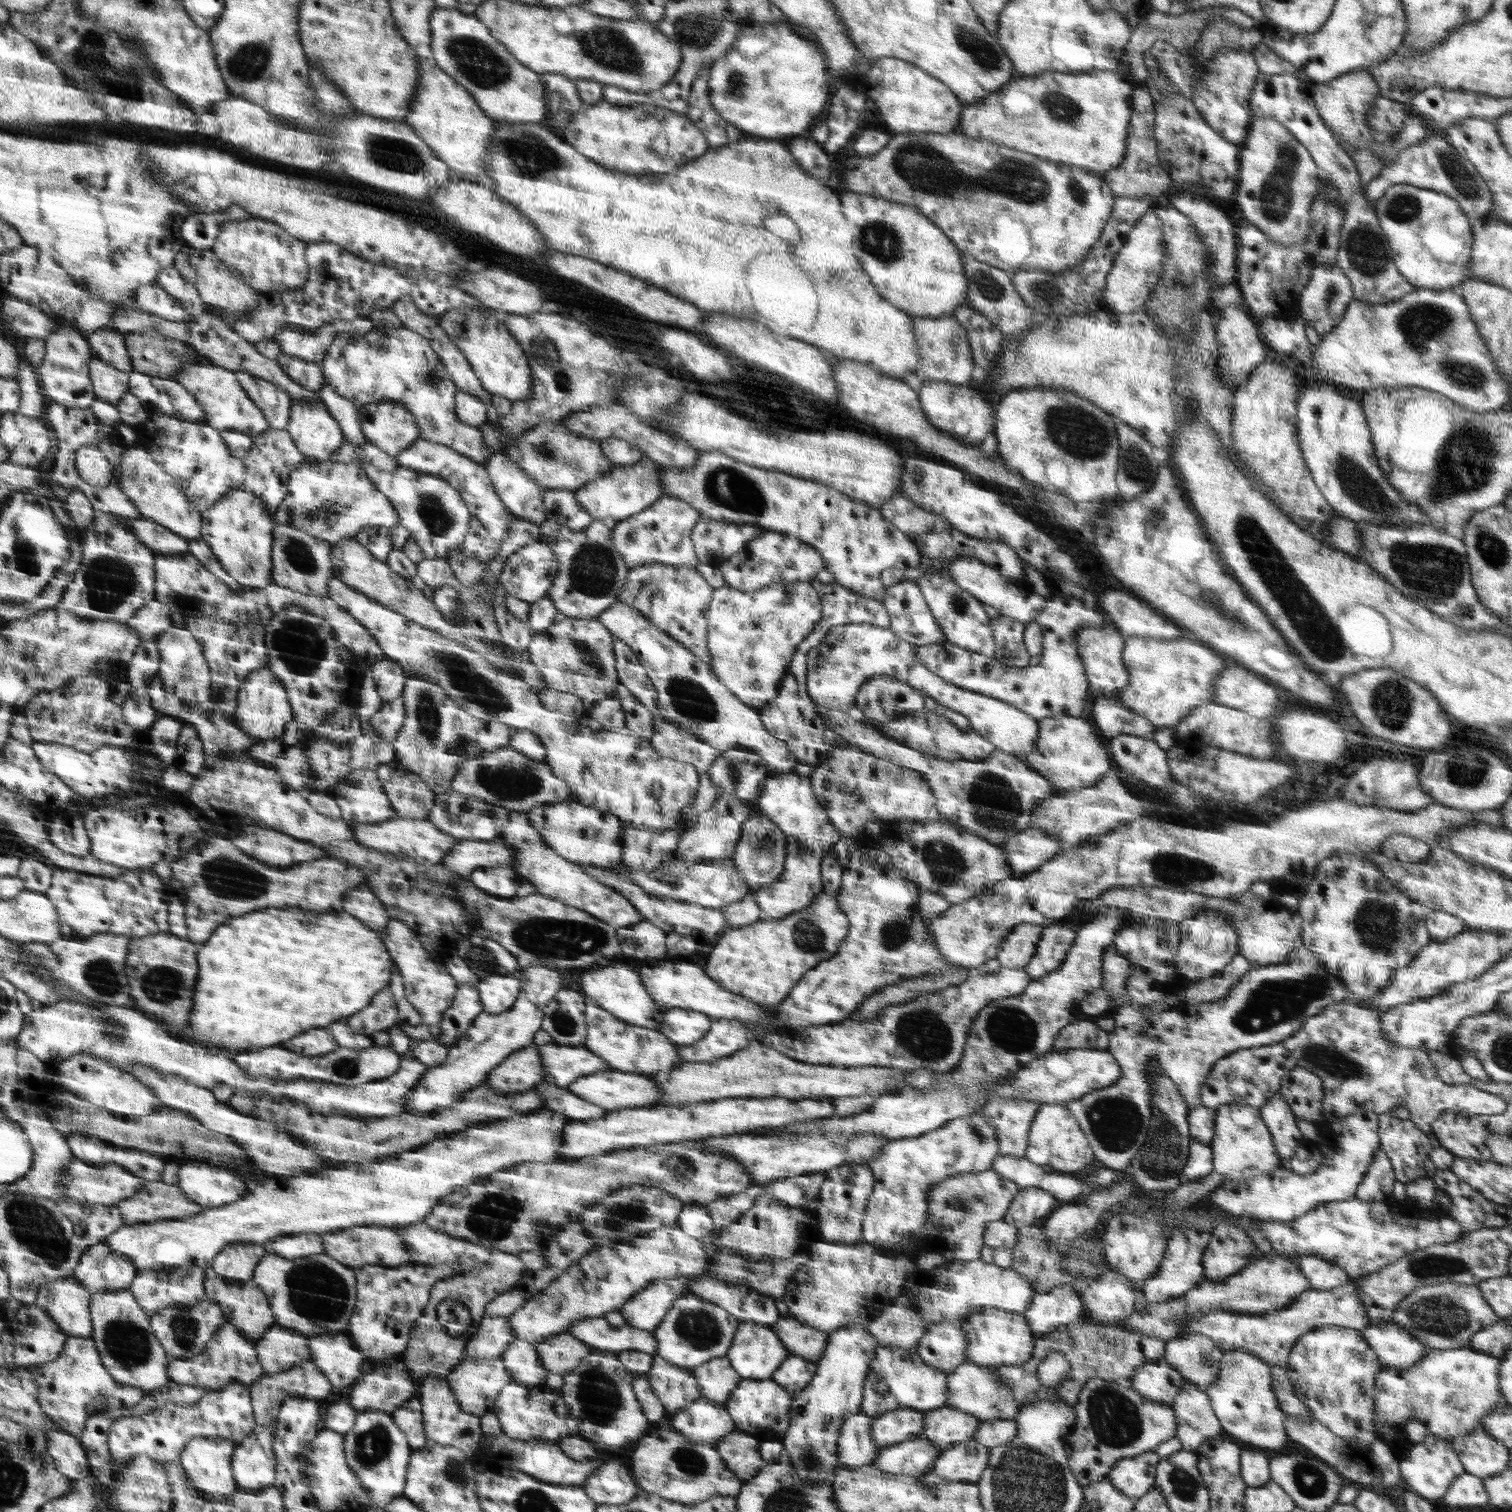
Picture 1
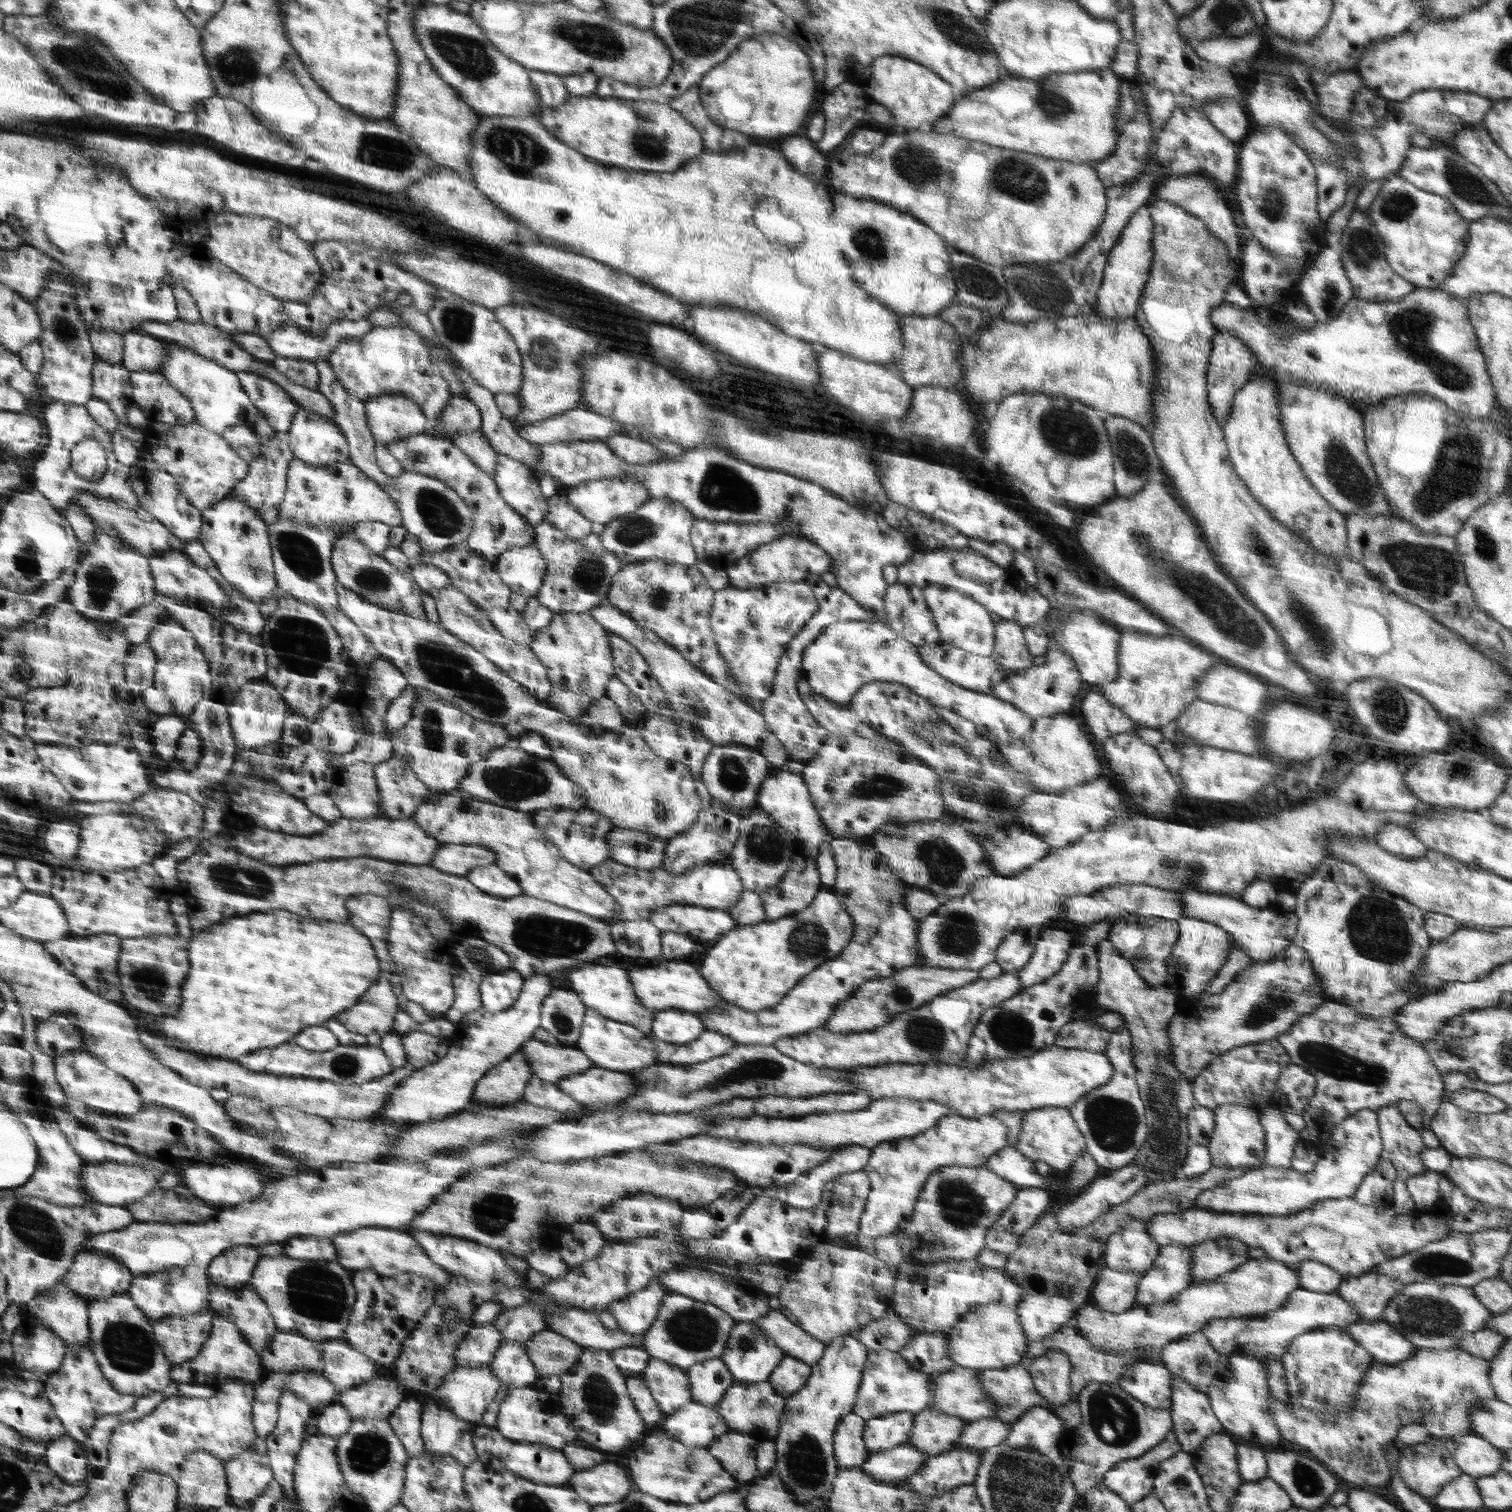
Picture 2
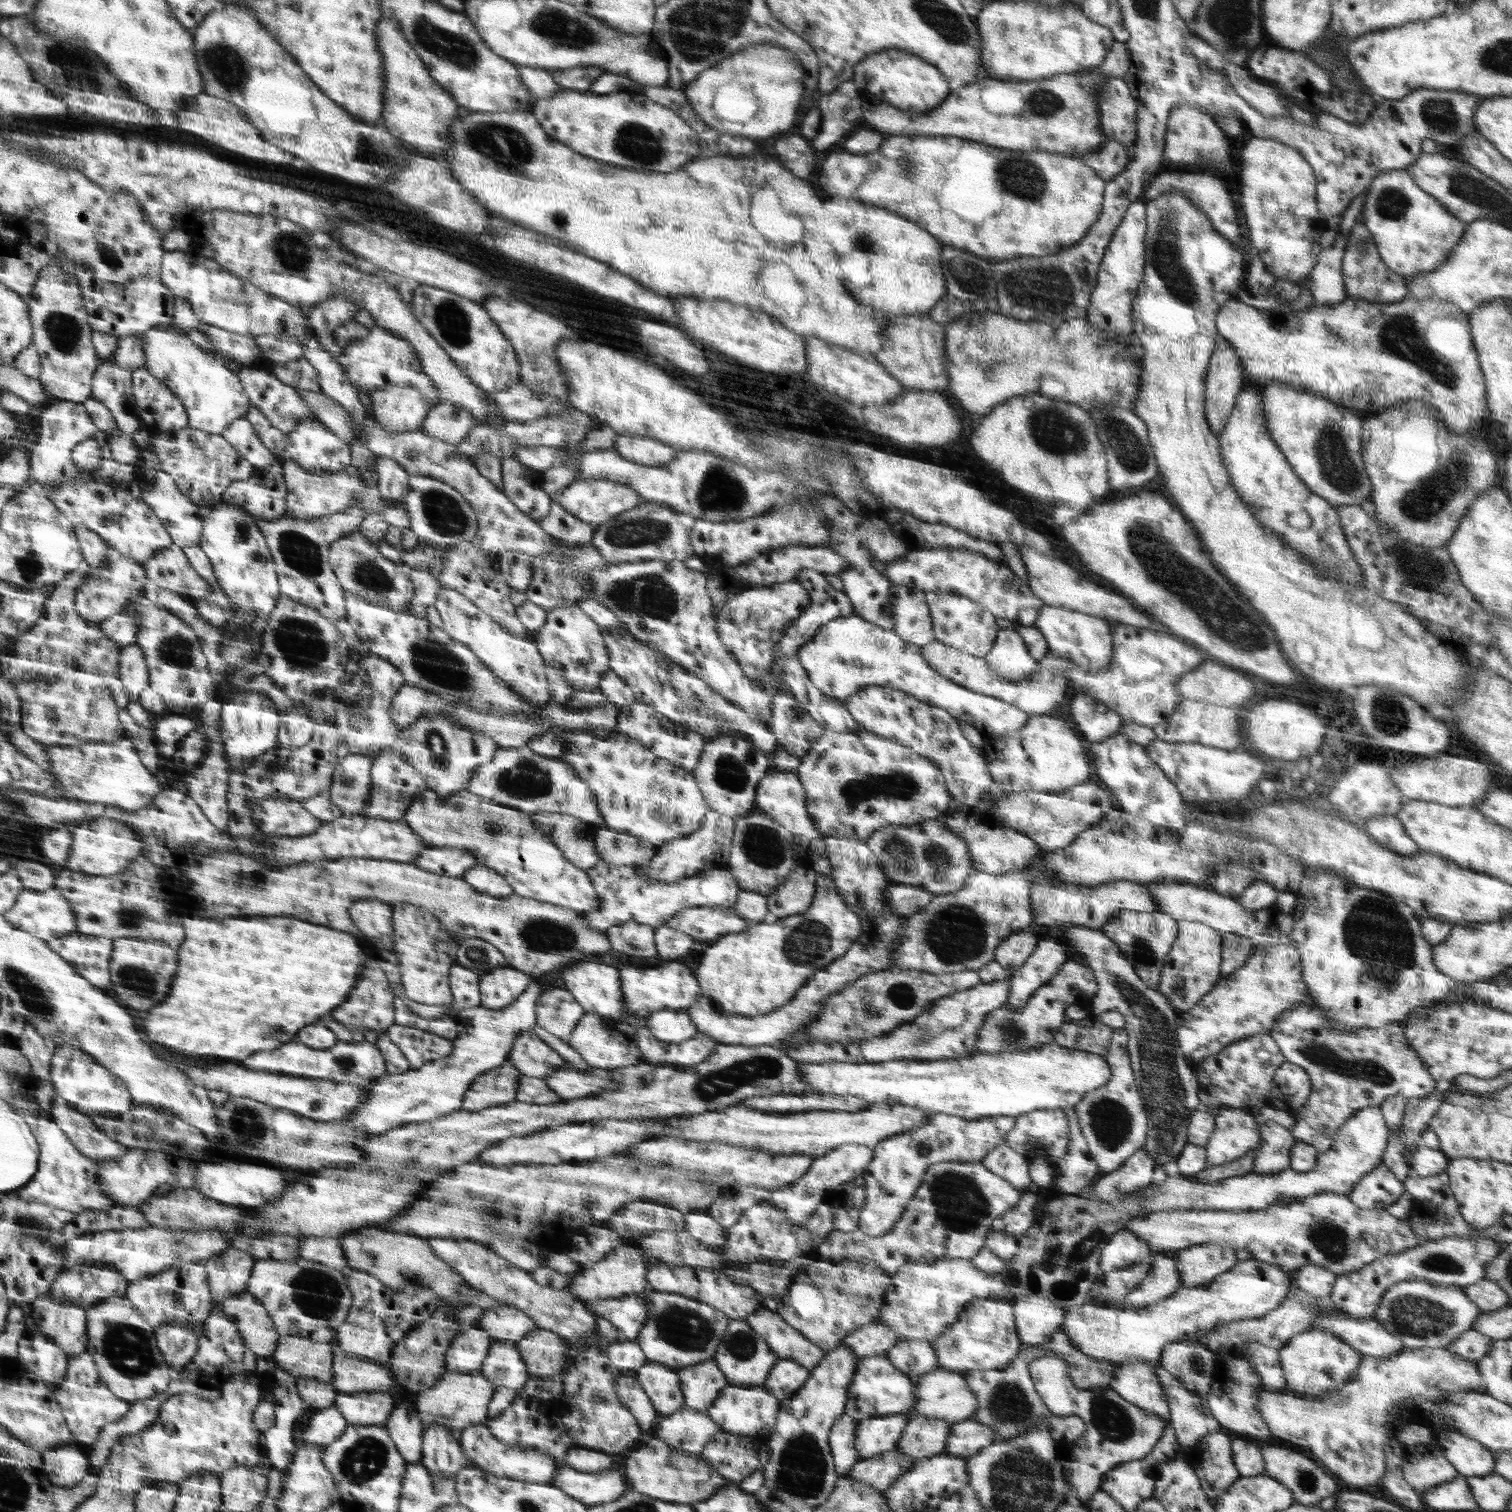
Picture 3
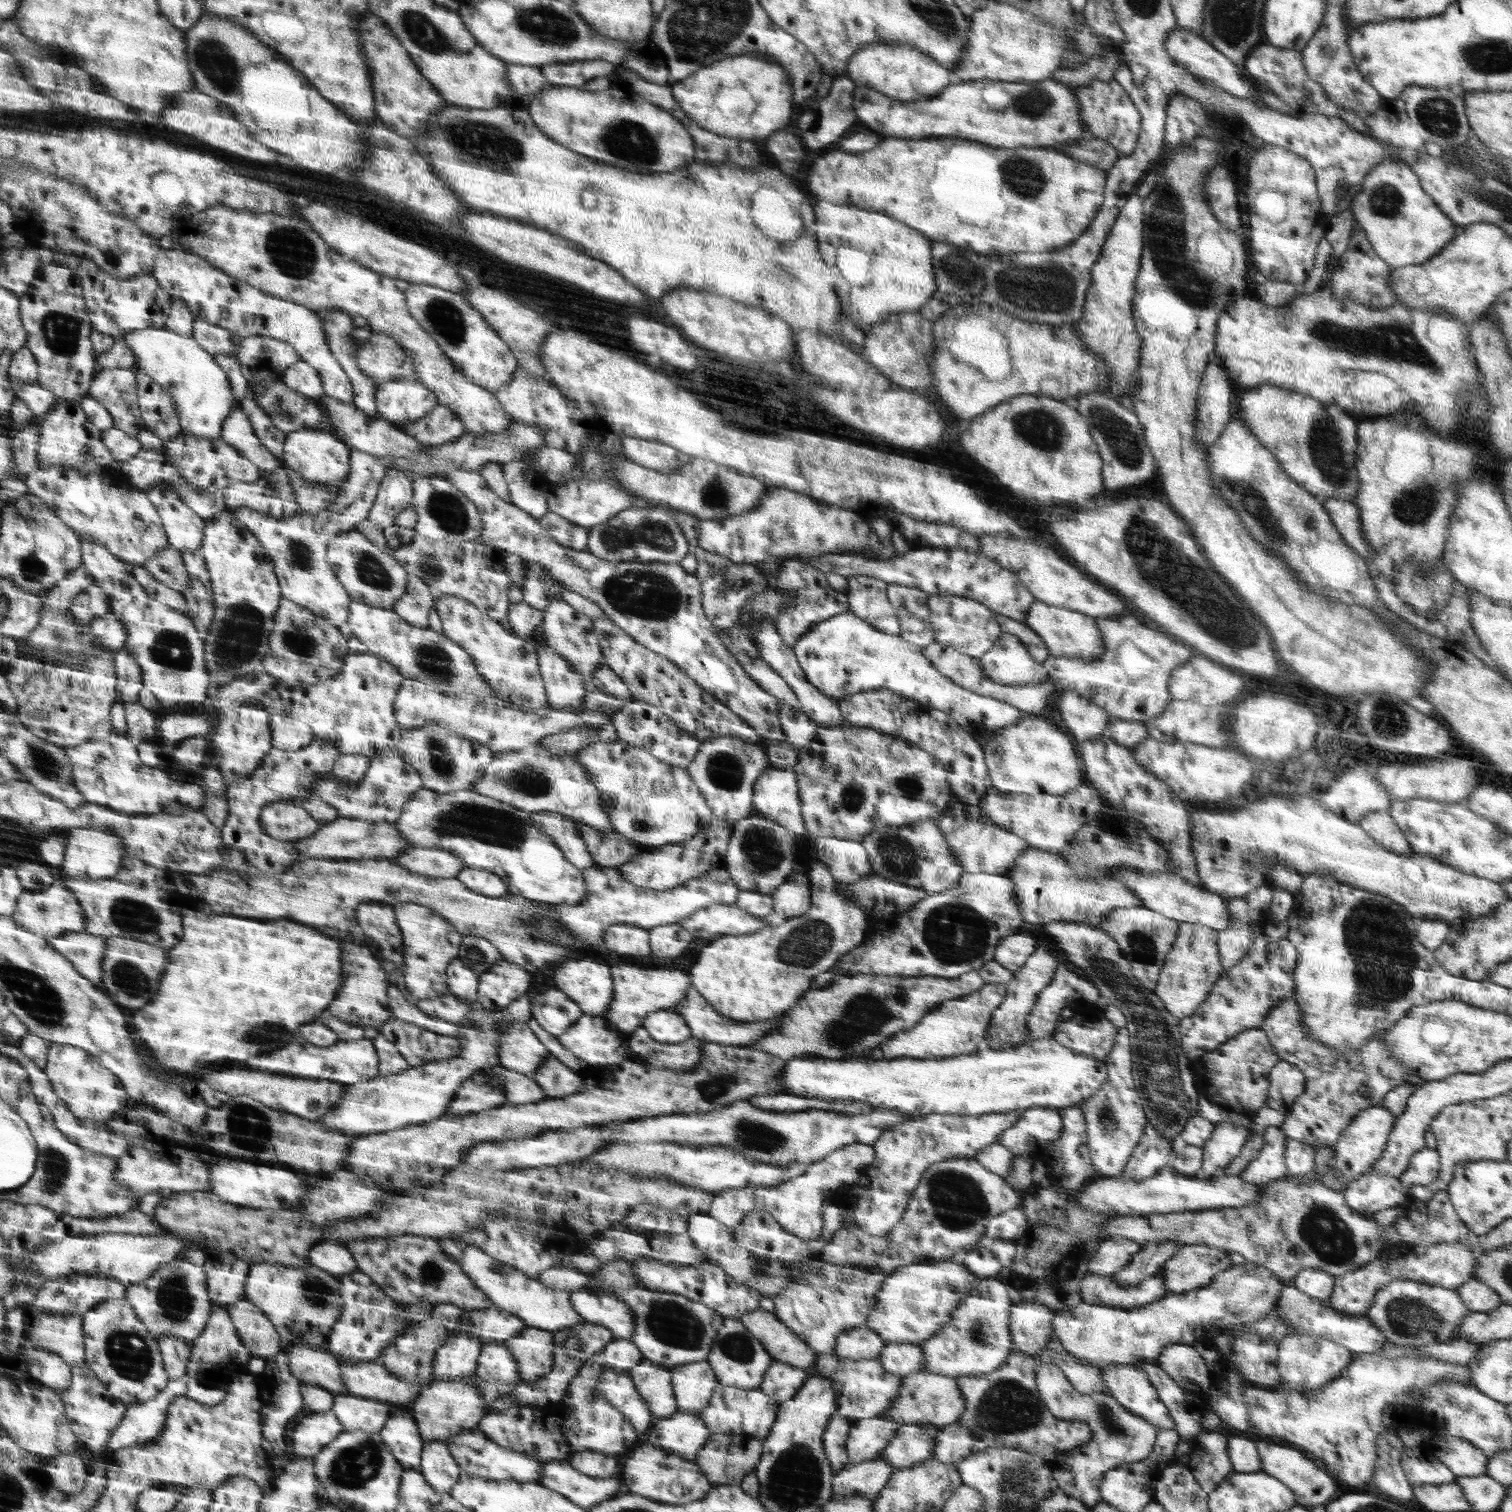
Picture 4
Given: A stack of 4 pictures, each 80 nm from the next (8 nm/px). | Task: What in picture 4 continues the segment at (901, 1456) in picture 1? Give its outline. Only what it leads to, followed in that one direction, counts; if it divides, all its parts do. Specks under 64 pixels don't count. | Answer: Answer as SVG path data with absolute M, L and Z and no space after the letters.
M879 1457L860 1464L850 1463L842 1471L835 1472L832 1495L850 1496L853 1493L875 1499L894 1470L896 1468L890 1466L887 1460Z

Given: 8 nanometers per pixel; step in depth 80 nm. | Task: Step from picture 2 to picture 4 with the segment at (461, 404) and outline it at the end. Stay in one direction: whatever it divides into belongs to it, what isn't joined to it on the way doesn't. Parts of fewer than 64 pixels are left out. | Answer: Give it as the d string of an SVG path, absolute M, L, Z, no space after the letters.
M439 405L430 414L414 423L396 426L421 444L443 445L454 442L465 432L463 420L448 406Z

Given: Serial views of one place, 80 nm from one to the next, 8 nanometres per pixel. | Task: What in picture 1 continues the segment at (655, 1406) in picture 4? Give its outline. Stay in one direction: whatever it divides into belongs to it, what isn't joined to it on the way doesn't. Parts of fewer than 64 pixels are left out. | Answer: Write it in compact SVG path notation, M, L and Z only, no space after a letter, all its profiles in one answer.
M654 1354L647 1374L655 1395L662 1401L668 1413L675 1415L701 1398L700 1387L692 1368L680 1367Z

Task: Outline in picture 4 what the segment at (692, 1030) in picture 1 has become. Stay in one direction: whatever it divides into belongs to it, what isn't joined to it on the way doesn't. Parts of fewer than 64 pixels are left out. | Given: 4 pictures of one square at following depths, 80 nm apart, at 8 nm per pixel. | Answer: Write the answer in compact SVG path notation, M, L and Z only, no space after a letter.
M670 1008L651 1012L643 1020L642 1027L656 1040L670 1044L683 1043L693 1034L685 1017Z

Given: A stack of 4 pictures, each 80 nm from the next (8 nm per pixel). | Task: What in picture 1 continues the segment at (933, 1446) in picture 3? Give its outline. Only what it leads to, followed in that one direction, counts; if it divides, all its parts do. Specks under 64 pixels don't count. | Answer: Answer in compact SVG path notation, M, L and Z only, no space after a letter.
M946 1406L927 1411L923 1421L925 1427L918 1437L928 1439L940 1451L970 1441L983 1422L978 1416Z

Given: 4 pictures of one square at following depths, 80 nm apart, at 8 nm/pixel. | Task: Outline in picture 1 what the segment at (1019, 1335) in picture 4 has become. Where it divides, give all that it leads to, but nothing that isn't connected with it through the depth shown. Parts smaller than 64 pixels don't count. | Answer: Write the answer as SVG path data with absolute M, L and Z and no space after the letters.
M1059 1284L1050 1292L1034 1294L1022 1314L1032 1328L1032 1337L1038 1339L1063 1329L1071 1322L1084 1319L1087 1313L1081 1294L1074 1292L1069 1284Z

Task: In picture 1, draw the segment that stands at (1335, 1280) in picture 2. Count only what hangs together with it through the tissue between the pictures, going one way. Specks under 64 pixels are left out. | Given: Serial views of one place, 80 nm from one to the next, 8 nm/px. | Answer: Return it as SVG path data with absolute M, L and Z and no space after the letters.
M1304 1255L1297 1261L1300 1273L1314 1290L1332 1290L1351 1280L1338 1265L1328 1263L1316 1255Z

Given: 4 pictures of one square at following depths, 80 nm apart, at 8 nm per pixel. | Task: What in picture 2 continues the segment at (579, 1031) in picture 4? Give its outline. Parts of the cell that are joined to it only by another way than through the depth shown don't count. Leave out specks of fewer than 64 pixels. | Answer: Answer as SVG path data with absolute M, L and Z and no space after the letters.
M587 1008L580 1029L579 1040L574 1046L582 1049L584 1053L598 1068L611 1071L638 1071L644 1067L654 1067L663 1064L659 1060L659 1051L656 1047L656 1038L651 1040L650 1036L635 1025L626 1024L623 1021L612 1020L593 1008Z

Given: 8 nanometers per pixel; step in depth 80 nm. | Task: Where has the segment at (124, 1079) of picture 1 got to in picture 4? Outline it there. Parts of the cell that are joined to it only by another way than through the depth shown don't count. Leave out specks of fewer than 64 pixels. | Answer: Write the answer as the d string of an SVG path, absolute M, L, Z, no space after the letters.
M54 1043L45 1071L51 1077L60 1098L66 1101L67 1107L78 1117L88 1117L101 1122L112 1120L129 1102L123 1081L91 1052L79 1046Z

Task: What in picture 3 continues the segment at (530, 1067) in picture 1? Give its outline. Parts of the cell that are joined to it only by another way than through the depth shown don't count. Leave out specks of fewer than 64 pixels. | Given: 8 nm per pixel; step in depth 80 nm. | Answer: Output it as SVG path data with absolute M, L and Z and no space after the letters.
M511 1062L486 1071L476 1078L463 1098L462 1110L480 1111L488 1107L505 1105L515 1100L522 1072Z

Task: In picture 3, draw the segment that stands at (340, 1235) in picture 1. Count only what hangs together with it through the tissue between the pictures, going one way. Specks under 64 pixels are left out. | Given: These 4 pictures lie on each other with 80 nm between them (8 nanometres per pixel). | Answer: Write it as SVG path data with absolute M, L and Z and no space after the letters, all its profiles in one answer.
M364 1227L340 1237L339 1242L343 1248L346 1266L349 1271L366 1272L378 1281L383 1282L392 1292L399 1292L407 1284L415 1282L422 1288L432 1290L440 1300L453 1298L465 1302L465 1304L486 1309L507 1305L492 1298L492 1296L475 1291L468 1282L463 1280L462 1276L458 1276L448 1264L444 1264L444 1261L436 1256L436 1252L433 1251L430 1244L427 1244L424 1237L384 1231L380 1228Z

